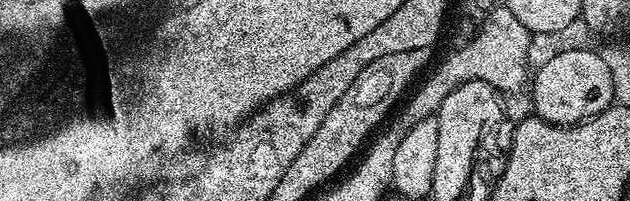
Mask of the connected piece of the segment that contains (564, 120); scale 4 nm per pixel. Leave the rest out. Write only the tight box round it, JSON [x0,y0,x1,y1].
[529,46,614,124]

